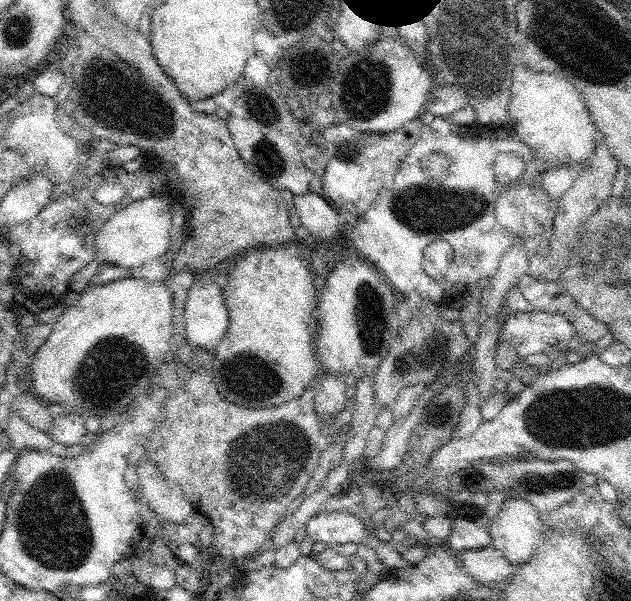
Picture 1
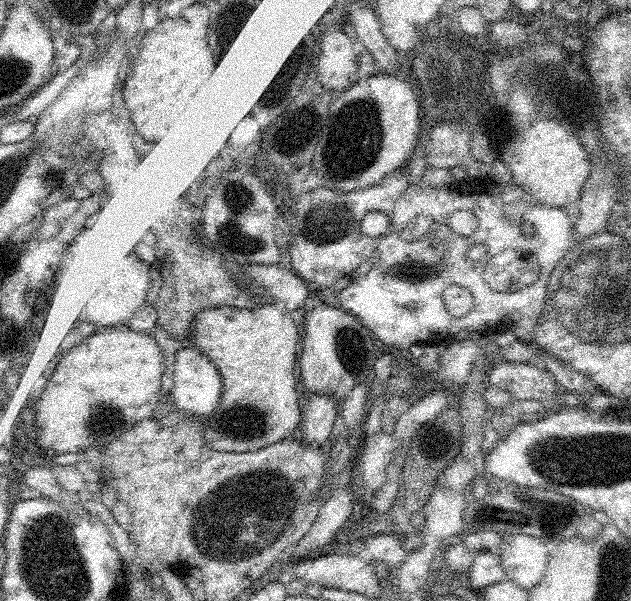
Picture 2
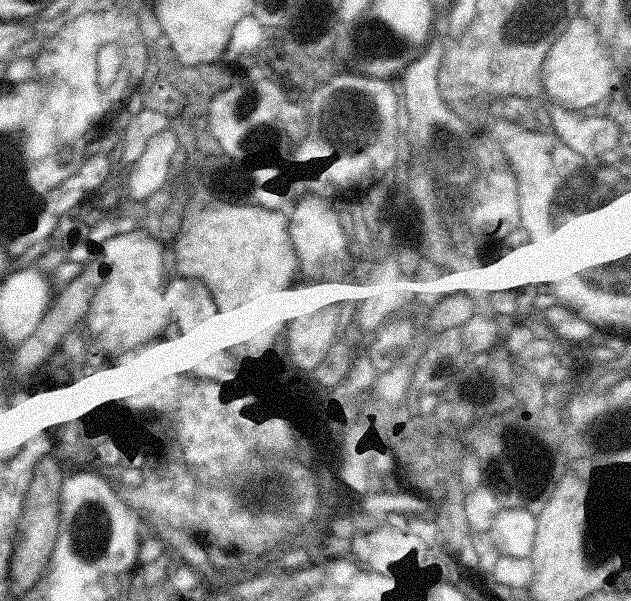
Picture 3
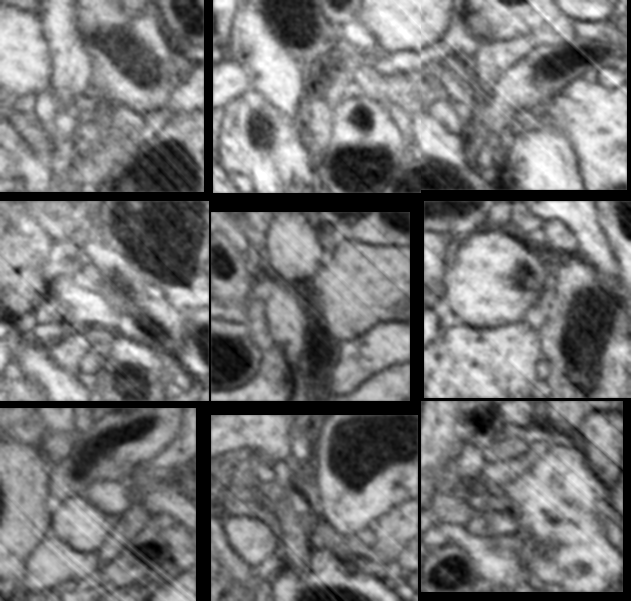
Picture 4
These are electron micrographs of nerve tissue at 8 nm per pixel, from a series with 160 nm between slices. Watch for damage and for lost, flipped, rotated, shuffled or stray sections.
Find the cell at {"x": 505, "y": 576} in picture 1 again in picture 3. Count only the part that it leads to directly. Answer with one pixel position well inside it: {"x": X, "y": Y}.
{"x": 519, "y": 573}

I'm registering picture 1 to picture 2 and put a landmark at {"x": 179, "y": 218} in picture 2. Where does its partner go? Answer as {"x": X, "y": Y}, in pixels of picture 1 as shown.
{"x": 206, "y": 142}

